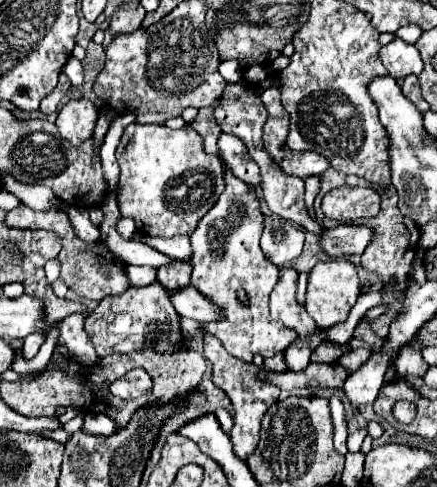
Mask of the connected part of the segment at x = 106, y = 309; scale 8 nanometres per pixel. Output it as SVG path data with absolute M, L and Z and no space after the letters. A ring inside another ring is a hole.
M150 283L146 287L130 287L118 297L106 297L98 303L92 315L86 317L86 331L92 339L92 345L98 357L106 357L110 353L130 353L134 349L158 349L158 351L174 351L180 349L182 331L180 317L170 303L168 291L158 283ZM126 315L130 327L118 327L120 319Z

